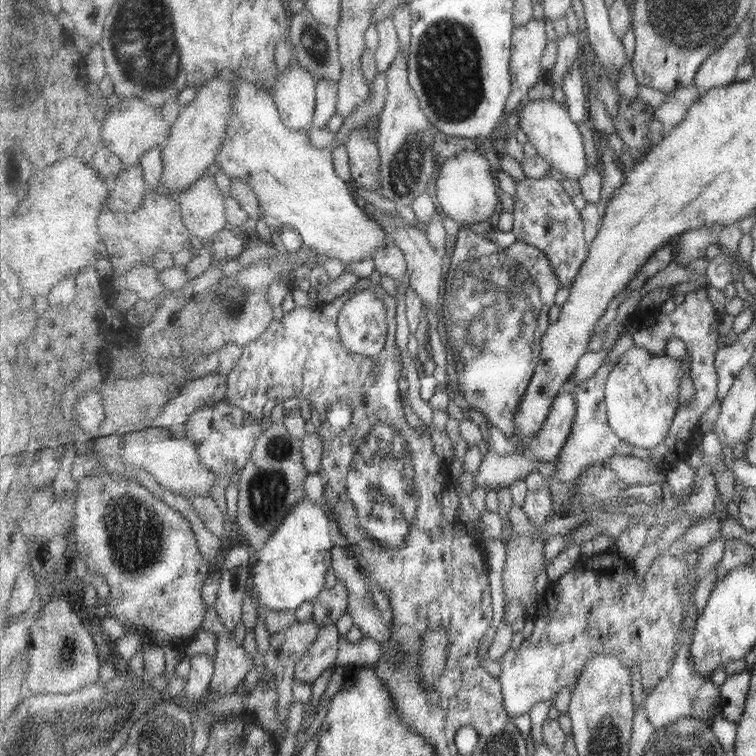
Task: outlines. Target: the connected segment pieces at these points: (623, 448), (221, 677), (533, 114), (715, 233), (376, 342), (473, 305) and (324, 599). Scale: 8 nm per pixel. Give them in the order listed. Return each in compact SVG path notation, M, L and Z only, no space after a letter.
M625 329L615 345L613 345L613 348L611 348L611 352L605 356L605 362L597 370L597 374L593 378L581 382L576 388L574 395L575 401L577 401L577 418L575 418L575 424L573 424L573 432L569 434L568 444L563 448L564 452L561 452L560 458L555 462L557 471L550 479L549 484L553 499L555 499L554 511L556 516L573 515L572 510L573 505L575 505L573 500L576 500L577 496L574 494L574 487L588 468L597 464L607 465L613 455L633 454L633 446L629 442L622 440L609 424L608 406L606 405L606 384L612 370L620 364L622 358L641 352L639 348L642 347L633 346L645 346L645 348L653 350L655 354L666 352L667 338L659 338L659 342L653 342L653 340L655 338L647 338L647 334L643 334L643 330Z
M213 604L209 606L209 614L205 616L205 628L213 630L219 638L209 695L221 698L224 694L237 692L258 657L247 652L242 642L237 642L235 632L225 625L223 617Z
M553 99L528 101L523 107L518 121L519 129L523 130L528 141L534 144L537 154L545 157L553 168L568 178L578 180L585 176L589 169L585 142L583 134L579 132L581 128L571 119L568 108Z
M717 224L683 233L679 237L679 245L676 247L678 263L685 266L698 258L705 258L707 248L711 244L717 244L717 240L721 236L721 230L725 230L726 227L725 225Z
M361 289L354 292L351 299L345 302L345 306L341 308L337 324L339 325L339 333L341 333L341 343L351 353L377 357L386 347L390 329L388 308L385 302L375 294L373 289Z
M518 240L510 248L503 248L501 252L485 254L479 258L467 258L457 268L451 265L445 274L444 282L443 316L447 320L447 336L451 320L449 344L453 348L459 368L458 386L469 408L481 412L487 421L499 428L512 443L517 435L516 412L536 373L542 340L550 327L549 308L556 304L556 294L561 288L559 276L550 259L542 251Z
M337 580L334 587L324 589L320 597L313 602L313 620L320 627L335 624L347 613L349 596L347 586Z

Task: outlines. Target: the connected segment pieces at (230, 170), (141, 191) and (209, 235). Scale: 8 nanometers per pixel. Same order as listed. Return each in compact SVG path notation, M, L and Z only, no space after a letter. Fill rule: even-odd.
M243 78L233 79L237 89L236 104L227 138L217 156L215 165L218 170L227 174L230 180L241 179L257 191L261 199L261 216L257 220L267 224L271 231L285 227L296 229L301 234L305 248L314 249L326 258L337 259L343 265L373 260L374 255L385 249L387 242L393 239L384 226L376 221L370 209L358 199L350 182L337 174L333 148L315 148L309 142L309 129L291 130L282 119L271 92L259 90L255 83Z
M131 166L122 171L115 180L115 189L112 190L107 202L107 208L112 212L135 212L143 206L143 198L148 191L148 186L145 182L145 175L142 167Z
M205 175L189 189L177 194L183 218L201 244L215 240L223 229L225 220L225 194L221 194L213 175Z

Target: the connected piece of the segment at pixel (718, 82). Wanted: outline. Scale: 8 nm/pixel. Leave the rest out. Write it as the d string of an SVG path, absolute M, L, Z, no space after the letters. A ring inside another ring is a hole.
M745 27L736 33L719 50L707 57L699 72L696 84L705 94L709 89L727 86L737 81L738 68L743 62L752 59L751 46L745 36Z

